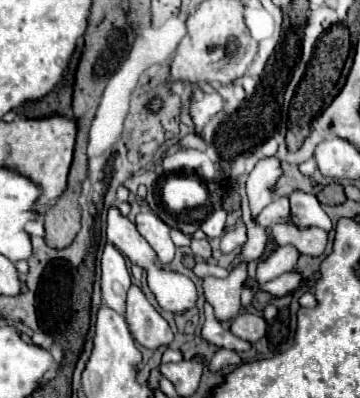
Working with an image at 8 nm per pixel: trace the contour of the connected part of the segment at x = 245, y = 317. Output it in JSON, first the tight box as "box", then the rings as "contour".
{"box":[231,312,267,342],"contour":[[[243,312],[231,320],[231,332],[247,342],[257,342],[261,336],[265,336],[267,322],[251,312]]]}

